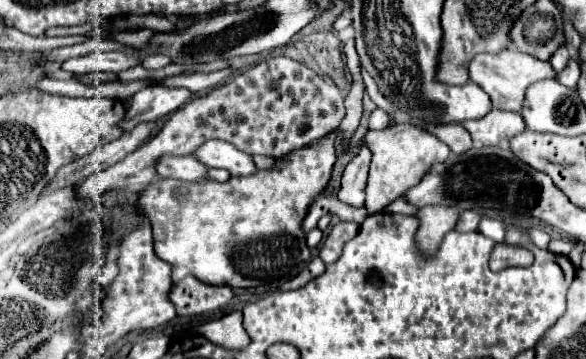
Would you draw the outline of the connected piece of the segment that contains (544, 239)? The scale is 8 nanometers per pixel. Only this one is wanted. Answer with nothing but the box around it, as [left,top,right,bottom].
[525,227,551,249]

